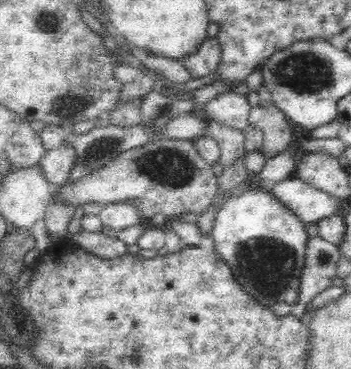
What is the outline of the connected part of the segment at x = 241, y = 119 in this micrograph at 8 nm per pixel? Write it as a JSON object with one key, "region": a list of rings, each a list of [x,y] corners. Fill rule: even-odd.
{"region":[[[229,91],[205,103],[201,113],[208,121],[215,119],[232,130],[237,129],[242,132],[248,124],[251,108],[245,95]]]}

